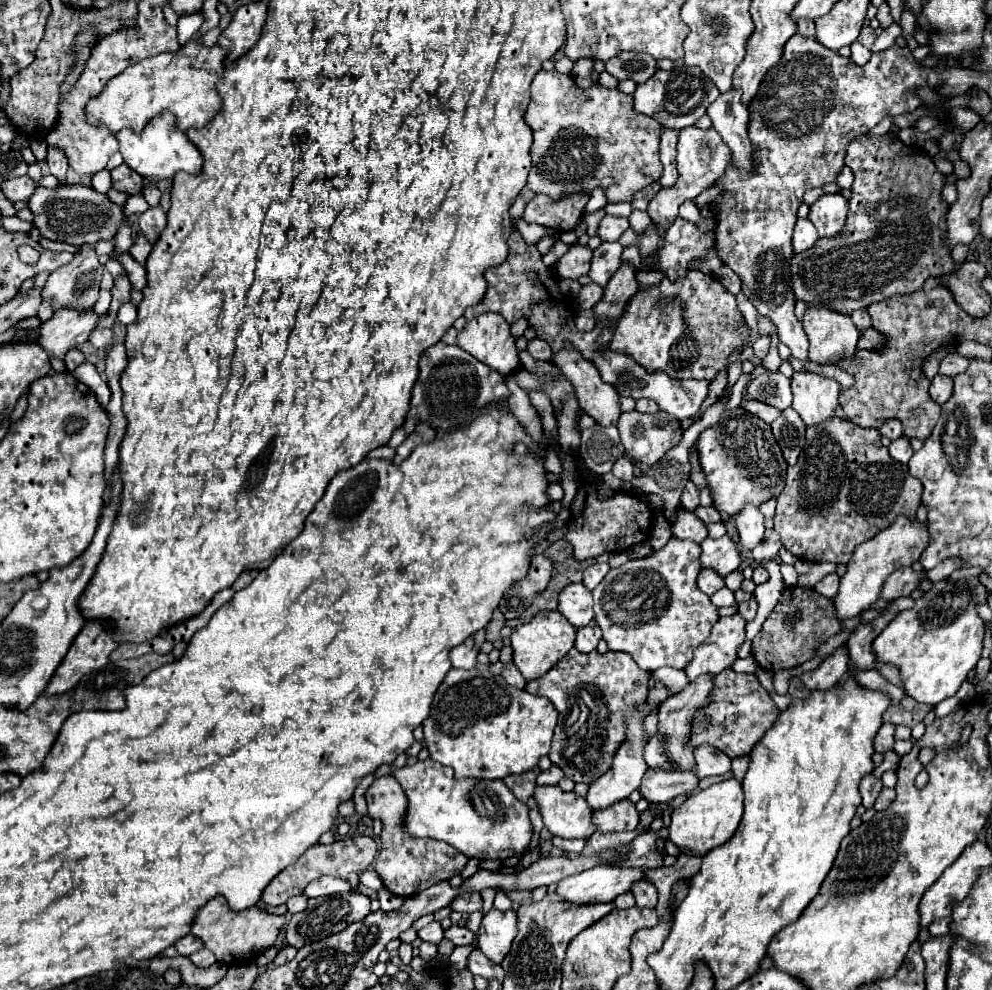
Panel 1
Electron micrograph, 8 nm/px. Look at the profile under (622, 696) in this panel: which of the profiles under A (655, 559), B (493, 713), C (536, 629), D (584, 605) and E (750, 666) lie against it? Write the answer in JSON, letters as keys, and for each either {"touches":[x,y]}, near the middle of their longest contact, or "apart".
{"A":{"touches":[633,660]},"B":{"touches":[554,709]},"C":{"touches":[552,666]},"D":"apart","E":"apart"}

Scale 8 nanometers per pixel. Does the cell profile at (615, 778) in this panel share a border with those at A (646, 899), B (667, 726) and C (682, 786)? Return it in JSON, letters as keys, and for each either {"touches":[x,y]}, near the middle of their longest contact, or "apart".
{"A":"apart","B":{"touches":[643,755]},"C":{"touches":[642,778]}}

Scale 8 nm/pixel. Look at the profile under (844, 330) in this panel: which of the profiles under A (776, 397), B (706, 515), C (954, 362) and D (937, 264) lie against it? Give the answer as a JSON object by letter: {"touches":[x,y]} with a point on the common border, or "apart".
{"A":"apart","B":"apart","C":"apart","D":{"touches":[830,308]}}

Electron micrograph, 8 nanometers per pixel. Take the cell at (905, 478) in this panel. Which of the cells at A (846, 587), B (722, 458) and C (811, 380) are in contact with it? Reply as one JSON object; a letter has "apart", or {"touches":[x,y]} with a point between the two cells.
{"A":{"touches":[879,532]},"B":{"touches":[784,482]},"C":{"touches":[821,421]}}

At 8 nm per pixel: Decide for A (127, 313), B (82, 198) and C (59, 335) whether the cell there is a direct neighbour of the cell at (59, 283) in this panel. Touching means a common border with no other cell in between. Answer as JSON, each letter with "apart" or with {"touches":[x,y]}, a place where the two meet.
{"A":"apart","B":{"touches":[88,243]},"C":{"touches":[73,307]}}

